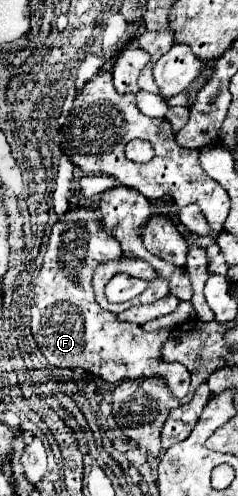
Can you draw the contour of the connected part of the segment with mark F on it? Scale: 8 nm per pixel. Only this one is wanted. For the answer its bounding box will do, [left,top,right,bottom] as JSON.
[28,207,190,399]

